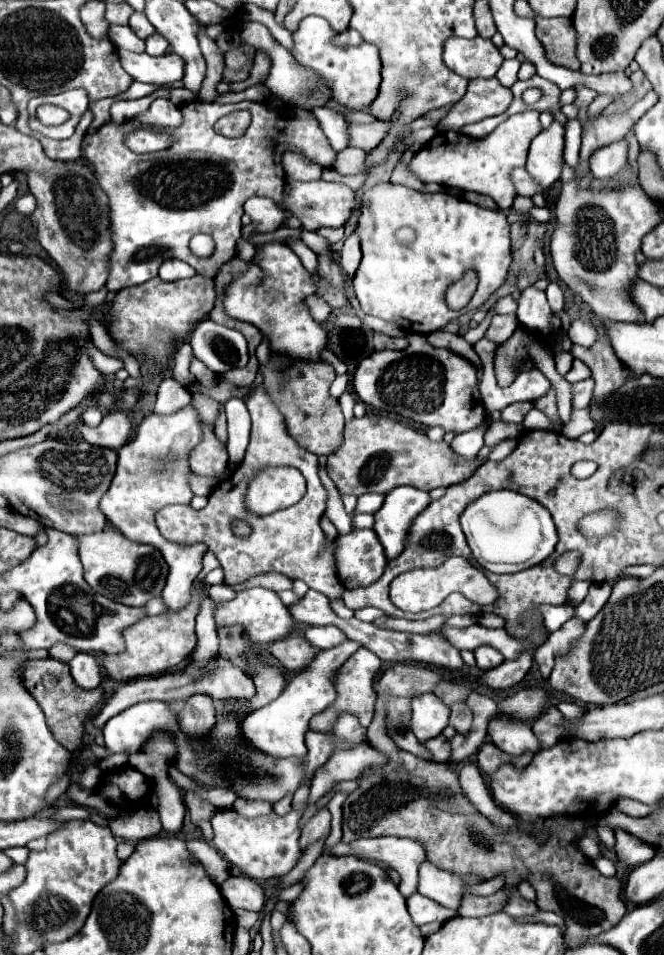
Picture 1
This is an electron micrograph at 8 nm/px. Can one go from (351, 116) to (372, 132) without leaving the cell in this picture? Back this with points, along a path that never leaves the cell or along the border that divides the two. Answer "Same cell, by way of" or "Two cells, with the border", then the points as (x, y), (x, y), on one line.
Two cells, with the border (348, 124), (366, 124), (373, 123), (373, 121), (377, 120)

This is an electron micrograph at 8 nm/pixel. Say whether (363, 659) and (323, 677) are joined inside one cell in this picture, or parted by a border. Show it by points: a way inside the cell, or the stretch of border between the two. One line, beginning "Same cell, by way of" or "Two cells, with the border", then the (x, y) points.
Two cells, with the border (314, 716), (328, 709), (329, 705), (332, 705), (332, 702), (336, 699), (333, 685), (335, 673), (355, 651), (360, 649), (360, 646)

